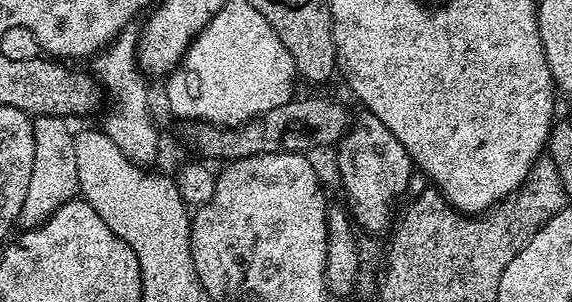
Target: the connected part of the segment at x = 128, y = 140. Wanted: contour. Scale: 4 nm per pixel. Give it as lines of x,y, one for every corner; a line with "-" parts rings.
135,29
123,30
113,40
111,46
100,51
91,59
91,73
100,83
103,93
112,101
112,111
104,118
102,133
110,136
114,144
134,165
141,168
151,167
156,153
160,150
160,138
156,135
156,126
152,123
152,102
148,99
149,79
136,62
136,45
140,39

